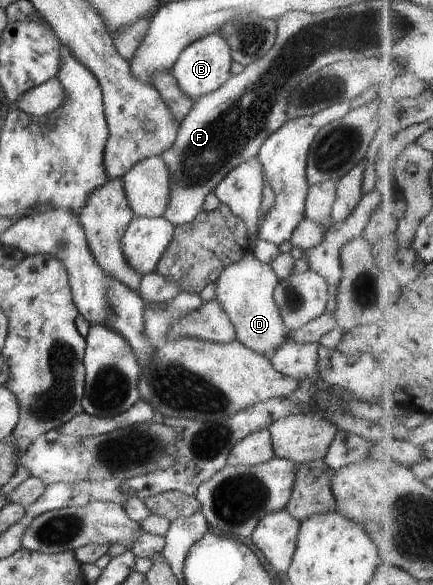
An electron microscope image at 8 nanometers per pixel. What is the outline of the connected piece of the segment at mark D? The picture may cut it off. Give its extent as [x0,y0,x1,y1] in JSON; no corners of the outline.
[213,250,288,359]

